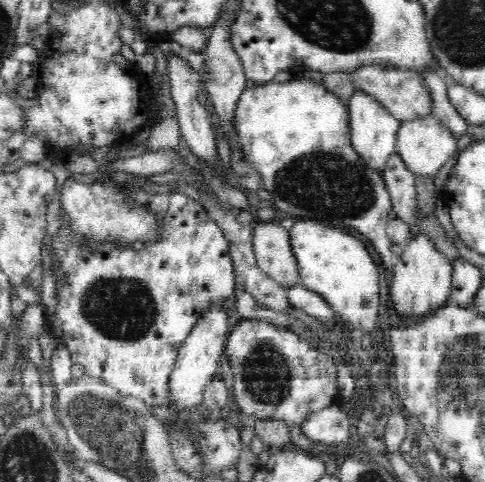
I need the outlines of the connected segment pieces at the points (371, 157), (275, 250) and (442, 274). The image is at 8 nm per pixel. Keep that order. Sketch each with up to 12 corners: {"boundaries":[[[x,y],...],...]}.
{"boundaries":[[[371,93],[349,96],[351,145],[385,171],[402,121]],[[276,220],[253,231],[256,263],[283,287],[300,285],[289,231]],[[424,234],[405,241],[390,300],[399,319],[448,306],[452,264]]]}

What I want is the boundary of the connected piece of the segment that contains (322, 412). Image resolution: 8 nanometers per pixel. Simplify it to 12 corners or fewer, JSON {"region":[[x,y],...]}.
{"region":[[340,398],[302,424],[311,441],[346,440],[352,427]]}

